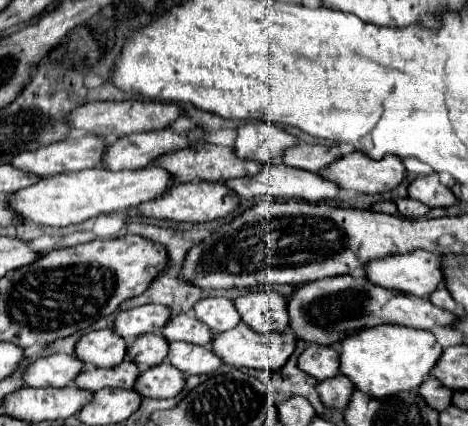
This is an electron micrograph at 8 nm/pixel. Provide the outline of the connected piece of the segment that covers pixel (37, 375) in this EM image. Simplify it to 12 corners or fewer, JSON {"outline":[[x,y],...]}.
{"outline":[[73,355],[33,361],[27,387],[67,387],[83,369]]}

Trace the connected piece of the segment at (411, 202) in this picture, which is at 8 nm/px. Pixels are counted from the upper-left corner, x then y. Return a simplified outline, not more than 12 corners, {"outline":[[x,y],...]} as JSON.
{"outline":[[411,197],[397,199],[397,209],[407,219],[419,219],[429,211]]}

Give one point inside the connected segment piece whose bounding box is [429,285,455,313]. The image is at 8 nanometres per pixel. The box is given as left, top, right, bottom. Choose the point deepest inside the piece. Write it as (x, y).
(440, 298)

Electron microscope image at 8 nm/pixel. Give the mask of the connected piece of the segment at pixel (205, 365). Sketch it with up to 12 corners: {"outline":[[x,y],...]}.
{"outline":[[173,341],[167,361],[185,375],[213,373],[221,361],[209,347]]}

